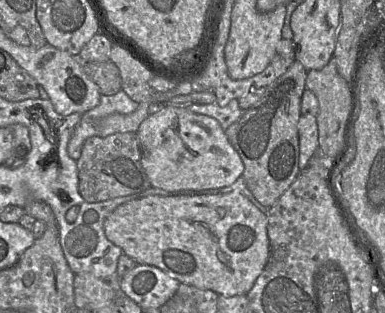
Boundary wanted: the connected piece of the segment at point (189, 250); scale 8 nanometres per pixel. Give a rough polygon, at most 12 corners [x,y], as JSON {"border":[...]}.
{"border":[[240,192],[118,206],[107,239],[137,264],[226,297],[270,253]]}

